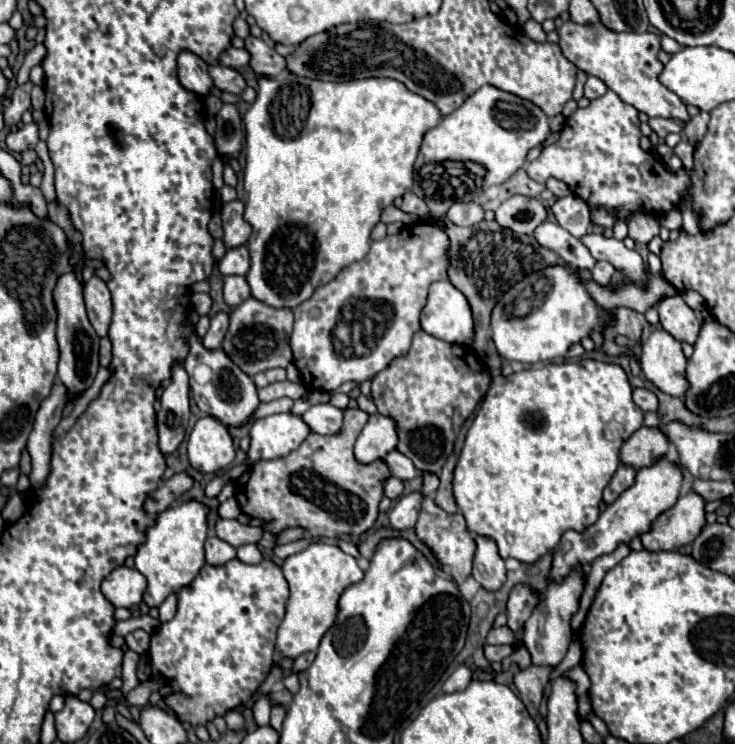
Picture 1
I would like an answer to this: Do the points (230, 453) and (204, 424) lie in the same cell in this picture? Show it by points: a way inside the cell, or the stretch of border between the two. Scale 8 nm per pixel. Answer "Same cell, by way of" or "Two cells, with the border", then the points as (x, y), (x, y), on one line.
Same cell, by way of (214, 440)

